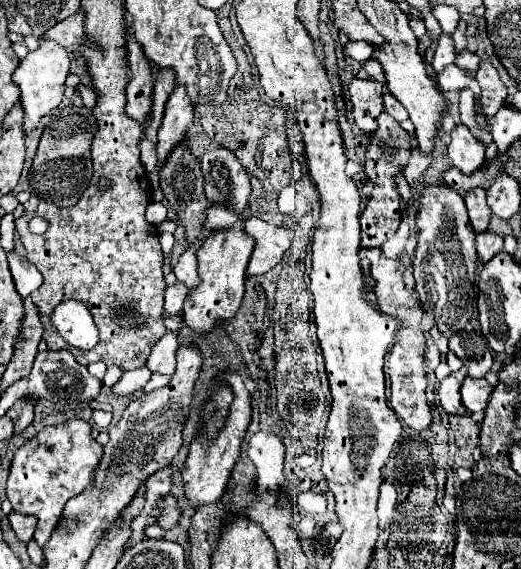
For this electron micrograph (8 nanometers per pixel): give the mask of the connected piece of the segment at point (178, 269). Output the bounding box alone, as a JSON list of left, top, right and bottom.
[173,238,203,290]

